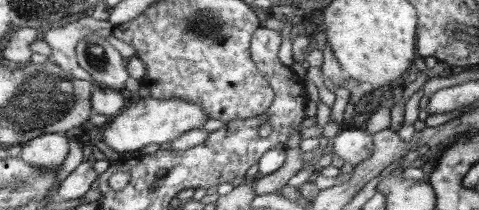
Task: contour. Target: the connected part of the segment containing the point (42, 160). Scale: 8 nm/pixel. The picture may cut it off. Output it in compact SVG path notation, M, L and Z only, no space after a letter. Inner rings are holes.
M49 133L27 143L19 157L32 167L57 169L61 168L68 152L69 145L66 135Z

